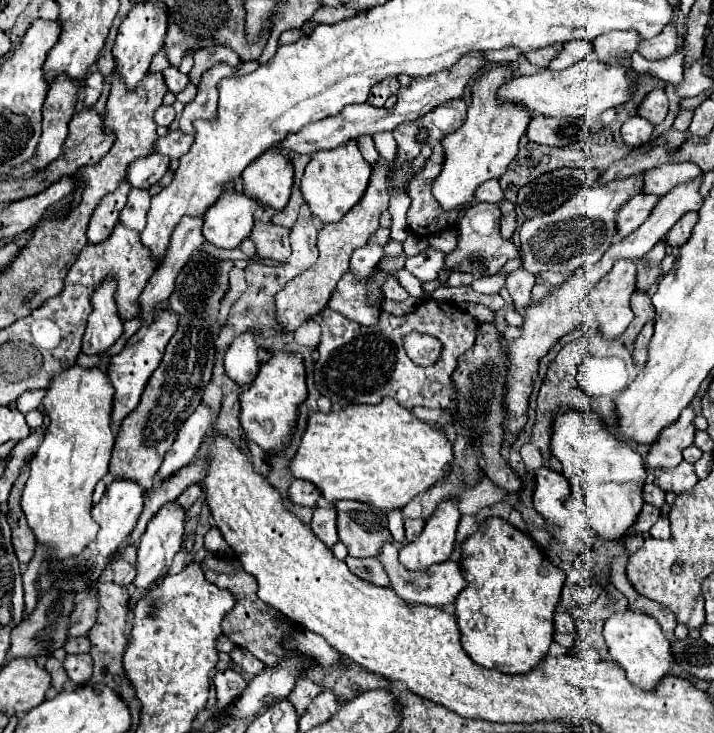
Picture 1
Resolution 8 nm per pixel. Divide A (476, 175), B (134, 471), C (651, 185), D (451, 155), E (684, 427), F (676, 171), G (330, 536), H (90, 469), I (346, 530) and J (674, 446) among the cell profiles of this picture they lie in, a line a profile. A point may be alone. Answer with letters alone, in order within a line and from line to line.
A D
B
C F
E J
G
H
I

